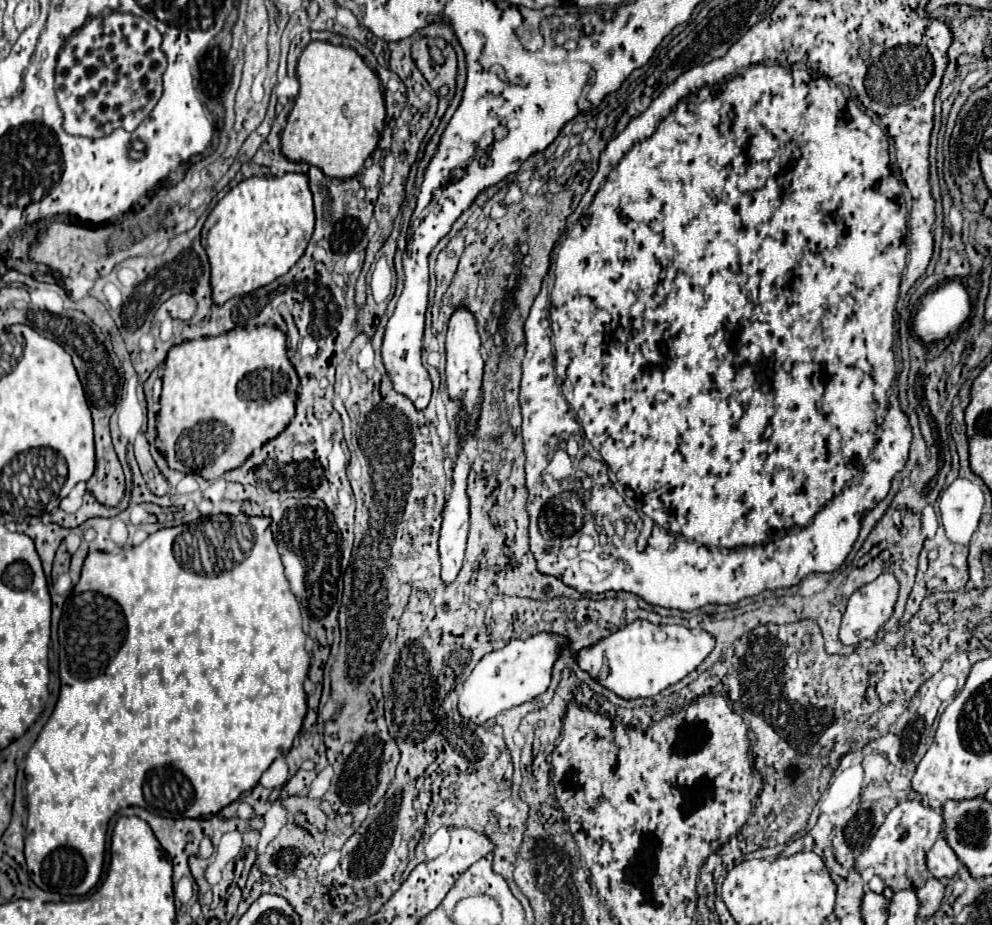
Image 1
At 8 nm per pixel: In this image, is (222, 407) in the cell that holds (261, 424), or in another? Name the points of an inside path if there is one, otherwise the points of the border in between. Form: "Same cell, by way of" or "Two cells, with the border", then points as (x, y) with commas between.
Same cell, by way of (240, 425)

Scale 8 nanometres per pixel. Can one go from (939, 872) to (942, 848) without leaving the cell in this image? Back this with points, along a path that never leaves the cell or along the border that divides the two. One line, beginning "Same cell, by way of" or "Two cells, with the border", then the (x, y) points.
Same cell, by way of (939, 862)

